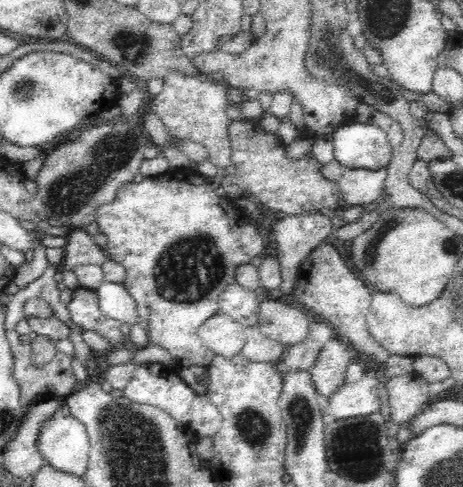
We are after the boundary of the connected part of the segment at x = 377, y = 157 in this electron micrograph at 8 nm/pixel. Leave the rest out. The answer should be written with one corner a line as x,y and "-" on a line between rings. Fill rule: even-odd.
352,120
350,124
340,126
334,134
334,156
336,160
344,166
344,168
352,168
352,170
382,170
388,168
388,164
394,158
396,148
390,144
390,138
386,132
382,132
378,126
372,124
362,124

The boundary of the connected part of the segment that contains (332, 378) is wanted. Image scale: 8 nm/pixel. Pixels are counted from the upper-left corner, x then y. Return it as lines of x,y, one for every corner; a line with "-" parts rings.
336,338
324,344
316,364
310,368
312,380
320,396
328,400
334,394
334,390
342,386
342,382
346,380
348,364
352,364
352,360
354,360
354,350
350,344
336,340

